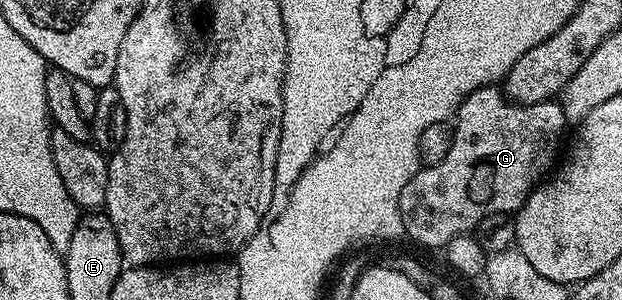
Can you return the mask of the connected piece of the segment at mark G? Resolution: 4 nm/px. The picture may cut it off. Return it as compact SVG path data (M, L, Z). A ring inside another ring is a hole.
M497 85L482 86L472 92L458 105L452 126L454 139L452 148L448 148L448 156L444 156L440 164L419 168L412 180L404 184L404 192L400 194L400 212L405 237L422 246L445 248L456 236L470 234L493 214L513 215L559 161L558 145L566 128L568 121L557 101L521 106L519 102L510 101Z

